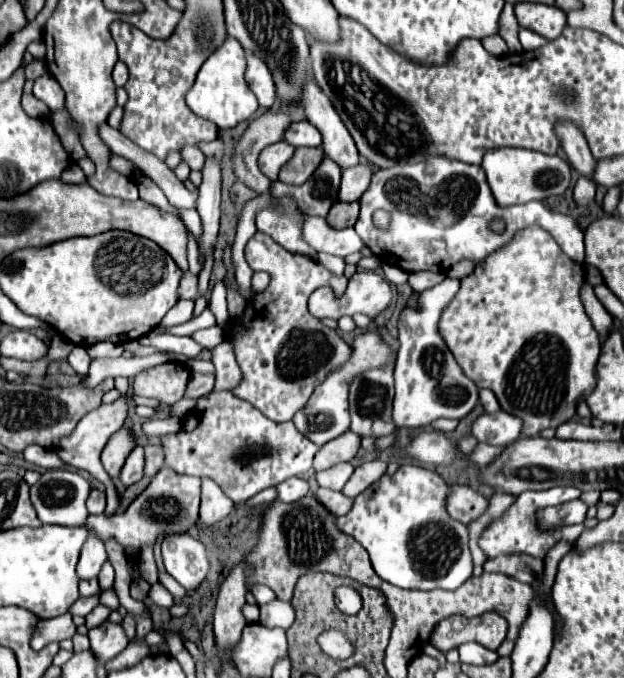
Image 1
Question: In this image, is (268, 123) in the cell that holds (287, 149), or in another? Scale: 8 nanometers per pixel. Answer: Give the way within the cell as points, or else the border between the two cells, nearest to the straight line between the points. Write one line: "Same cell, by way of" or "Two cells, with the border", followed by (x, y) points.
Two cells, with the border (273, 182), (259, 170), (258, 157), (263, 148), (275, 144), (275, 142), (280, 142), (283, 139)

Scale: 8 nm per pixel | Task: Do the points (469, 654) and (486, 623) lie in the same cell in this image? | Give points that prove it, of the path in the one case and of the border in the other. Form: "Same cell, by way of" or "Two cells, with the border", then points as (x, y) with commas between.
Two cells, with the border (466, 643), (475, 641), (481, 644), (481, 646), (489, 648), (489, 650), (497, 651)

